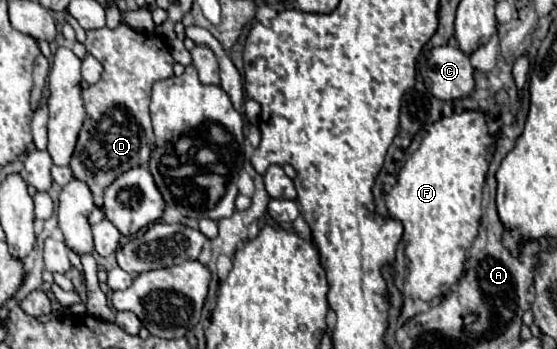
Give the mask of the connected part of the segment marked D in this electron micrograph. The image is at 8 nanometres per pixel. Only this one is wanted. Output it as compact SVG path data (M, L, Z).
M127 27L87 31L87 53L103 65L101 79L81 91L87 119L79 133L79 141L71 159L71 169L77 179L85 179L93 191L95 205L103 205L103 189L113 183L117 175L127 169L147 165L155 143L151 119L149 119L149 97L151 85L159 79L173 75L173 57L169 43L157 33L137 33Z

